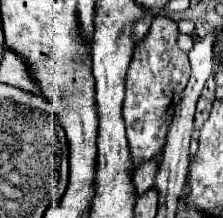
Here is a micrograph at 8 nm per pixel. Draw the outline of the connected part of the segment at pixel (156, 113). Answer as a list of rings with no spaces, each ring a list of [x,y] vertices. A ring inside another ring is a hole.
[[[162,16],[154,18],[154,24],[150,26],[150,36],[146,36],[142,44],[138,44],[130,60],[122,116],[126,122],[126,136],[134,168],[160,152],[162,140],[166,138],[166,128],[170,126],[170,116],[174,116],[180,92],[186,88],[186,80],[190,78],[188,54],[178,48],[176,36],[178,36],[176,22]]]

